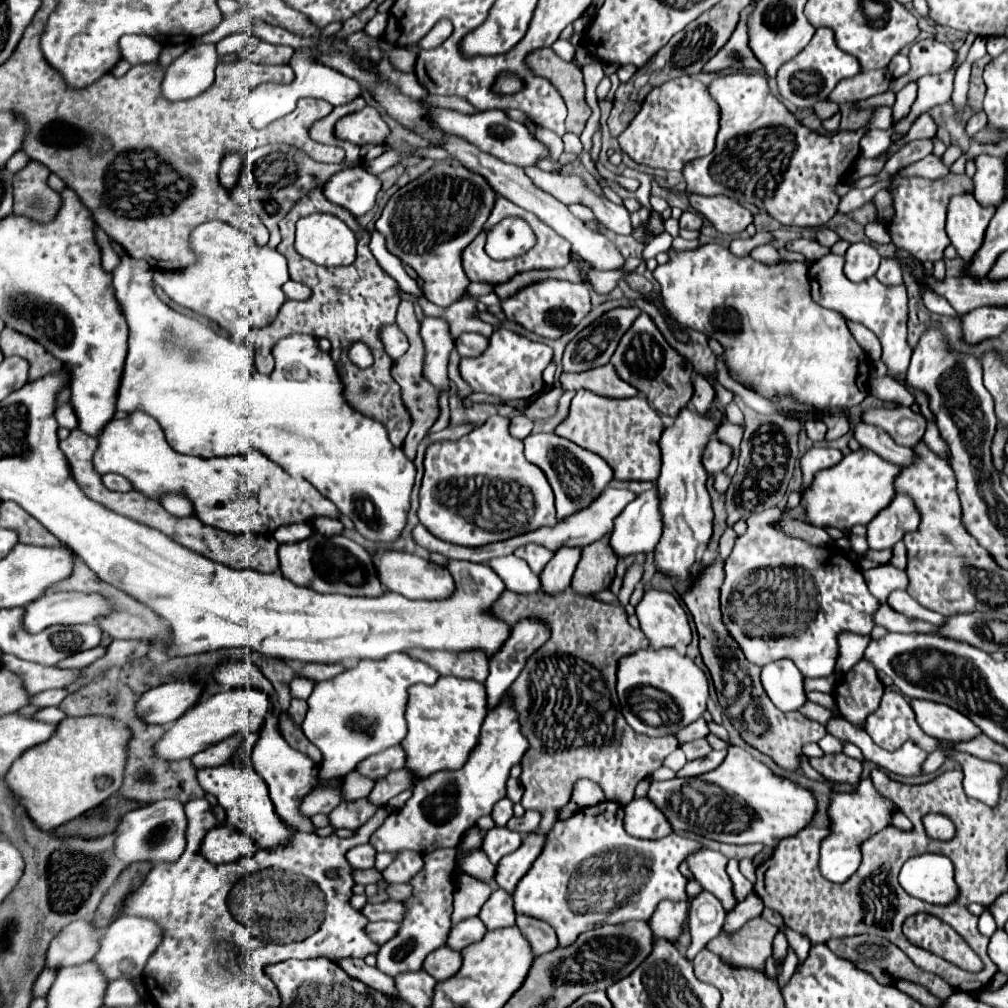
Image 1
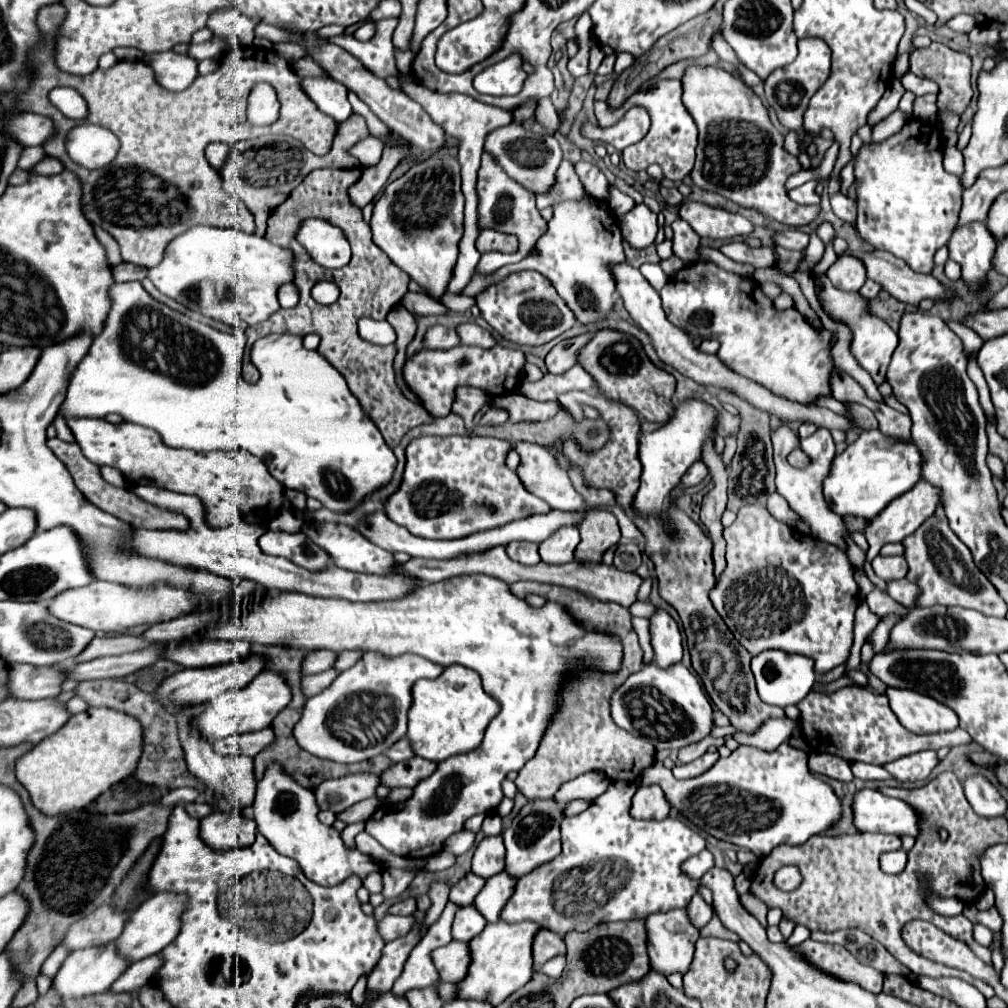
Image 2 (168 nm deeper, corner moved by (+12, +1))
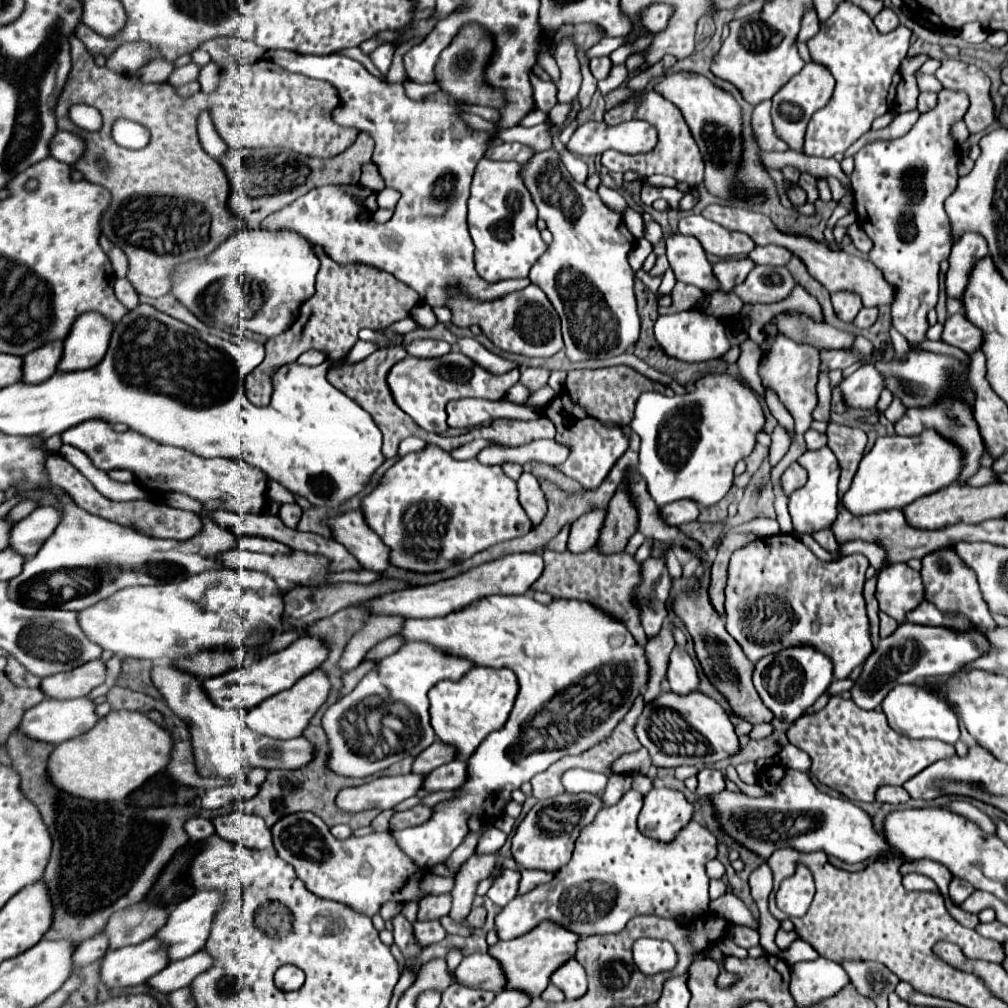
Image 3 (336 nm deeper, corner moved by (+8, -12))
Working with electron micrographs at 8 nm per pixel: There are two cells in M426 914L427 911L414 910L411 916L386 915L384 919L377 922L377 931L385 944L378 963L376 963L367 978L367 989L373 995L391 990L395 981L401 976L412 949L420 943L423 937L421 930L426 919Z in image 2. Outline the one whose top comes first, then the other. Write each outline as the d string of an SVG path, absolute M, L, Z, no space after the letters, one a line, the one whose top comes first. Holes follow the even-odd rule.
M414 910L411 916L414 917L415 923L411 926L410 932L385 942L379 961L367 978L367 989L373 995L391 990L395 981L401 976L412 949L423 937L421 930L426 914L427 911Z
M386 915L377 922L377 931L384 942L392 941L409 933L414 923L412 916Z

